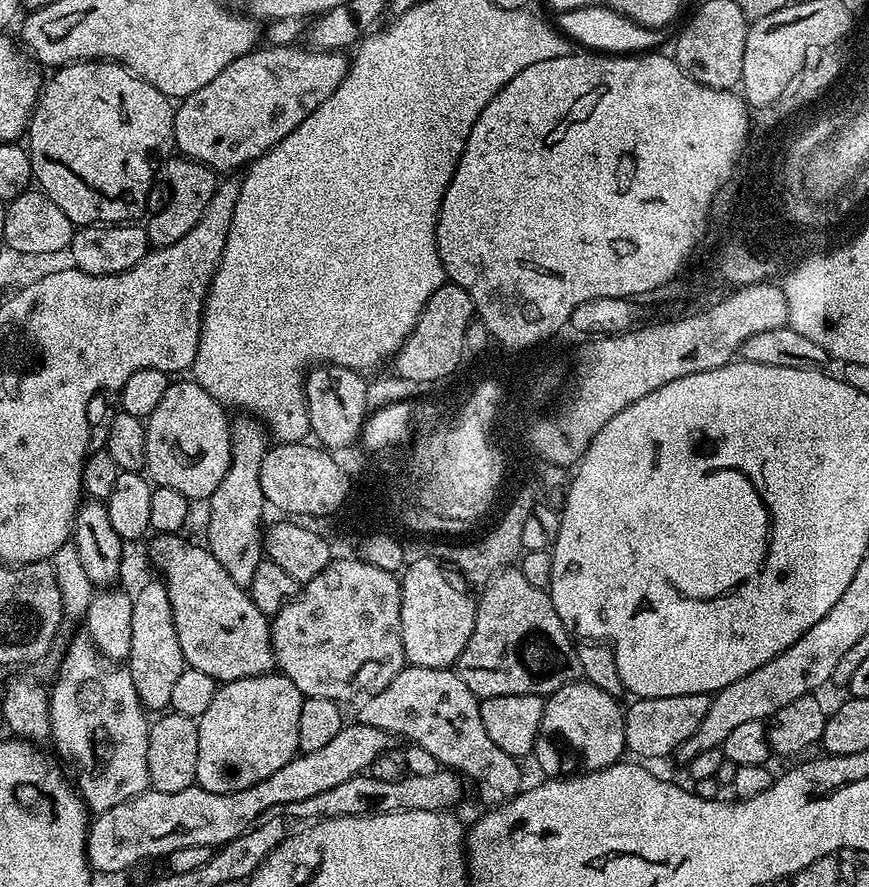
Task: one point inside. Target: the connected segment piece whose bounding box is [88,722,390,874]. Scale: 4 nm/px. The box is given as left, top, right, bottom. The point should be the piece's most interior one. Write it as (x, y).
(154, 823)

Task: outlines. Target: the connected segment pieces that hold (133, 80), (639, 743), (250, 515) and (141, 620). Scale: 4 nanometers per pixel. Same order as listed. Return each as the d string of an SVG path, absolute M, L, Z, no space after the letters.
M78 60L75 64L66 64L55 69L52 77L43 81L40 94L36 97L36 109L28 121L26 129L26 147L32 157L32 175L39 191L44 192L70 218L76 226L95 226L98 224L122 224L139 221L145 215L148 195L152 192L152 179L157 179L158 165L174 152L174 104L169 97L160 93L154 85L136 76L119 62L111 60Z
M709 693L702 694L678 694L674 698L636 698L631 701L632 705L627 705L624 708L624 747L629 753L633 752L633 757L639 758L644 762L652 762L648 760L660 760L663 756L668 756L675 753L681 746L682 742L686 742L686 738L690 738L690 734L694 734L694 730L698 730L698 726L702 726L702 718L706 718L706 710L710 710L710 696Z
M240 414L237 419L235 417L229 428L230 469L206 502L208 520L204 542L208 552L221 563L226 574L239 586L246 588L254 576L255 567L264 558L260 518L266 509L266 501L261 490L260 470L262 458L268 449L268 432L257 417L248 414Z
M151 578L145 579L143 583L135 589L134 595L132 596L132 613L130 614L130 654L126 661L126 667L130 678L134 682L134 690L138 694L141 704L144 705L145 709L152 710L152 708L160 708L156 710L164 710L168 708L170 702L170 693L174 686L174 681L182 675L182 670L186 667L184 663L184 655L182 654L182 646L178 646L178 630L174 630L174 614L170 610L170 594L166 590L163 579L155 578L156 580L150 580Z

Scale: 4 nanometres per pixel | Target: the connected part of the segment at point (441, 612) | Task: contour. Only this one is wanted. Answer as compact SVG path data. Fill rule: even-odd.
M424 554L421 560L416 560L407 565L403 569L402 579L400 580L400 617L402 618L402 646L404 647L404 659L409 665L417 664L418 666L426 666L427 668L452 668L456 659L462 654L462 650L466 646L466 642L470 642L470 634L474 630L474 618L476 617L476 600L468 597L460 588L455 588L448 581L448 576L440 561L432 559L431 555Z

